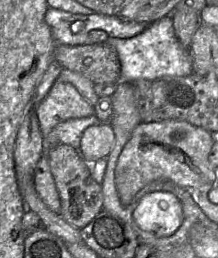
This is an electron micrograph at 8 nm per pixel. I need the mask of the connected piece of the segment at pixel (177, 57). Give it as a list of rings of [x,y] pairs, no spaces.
[[[170,16],[156,20],[132,38],[108,37],[103,43],[113,48],[118,55],[121,81],[134,82],[138,79],[156,80],[167,77],[185,77],[193,73],[189,49],[184,48],[177,40]]]

